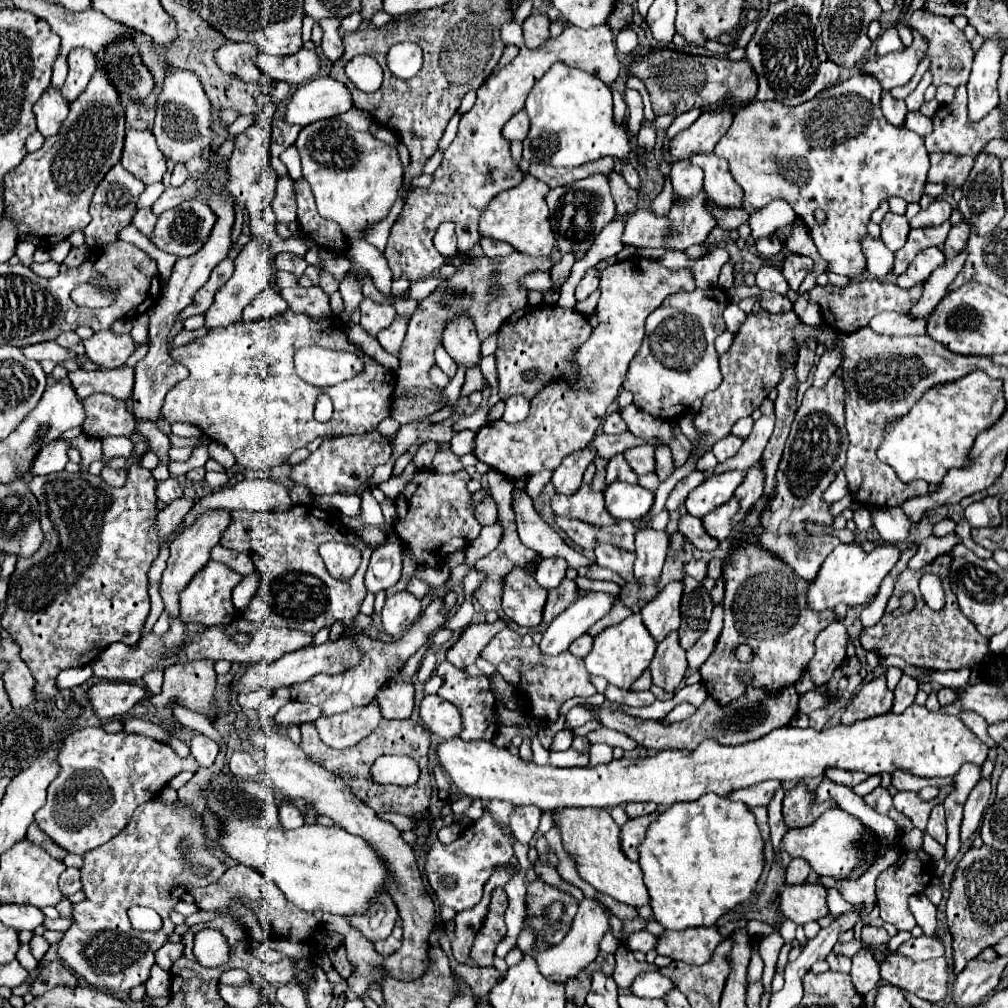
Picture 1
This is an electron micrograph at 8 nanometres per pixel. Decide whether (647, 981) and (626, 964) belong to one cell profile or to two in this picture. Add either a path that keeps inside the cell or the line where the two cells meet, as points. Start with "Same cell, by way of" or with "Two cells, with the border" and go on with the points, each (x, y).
Two cells, with the border (629, 988), (634, 983), (634, 980), (636, 979), (636, 976), (638, 976), (638, 974), (641, 974), (642, 972), (652, 972), (652, 970), (659, 970)

